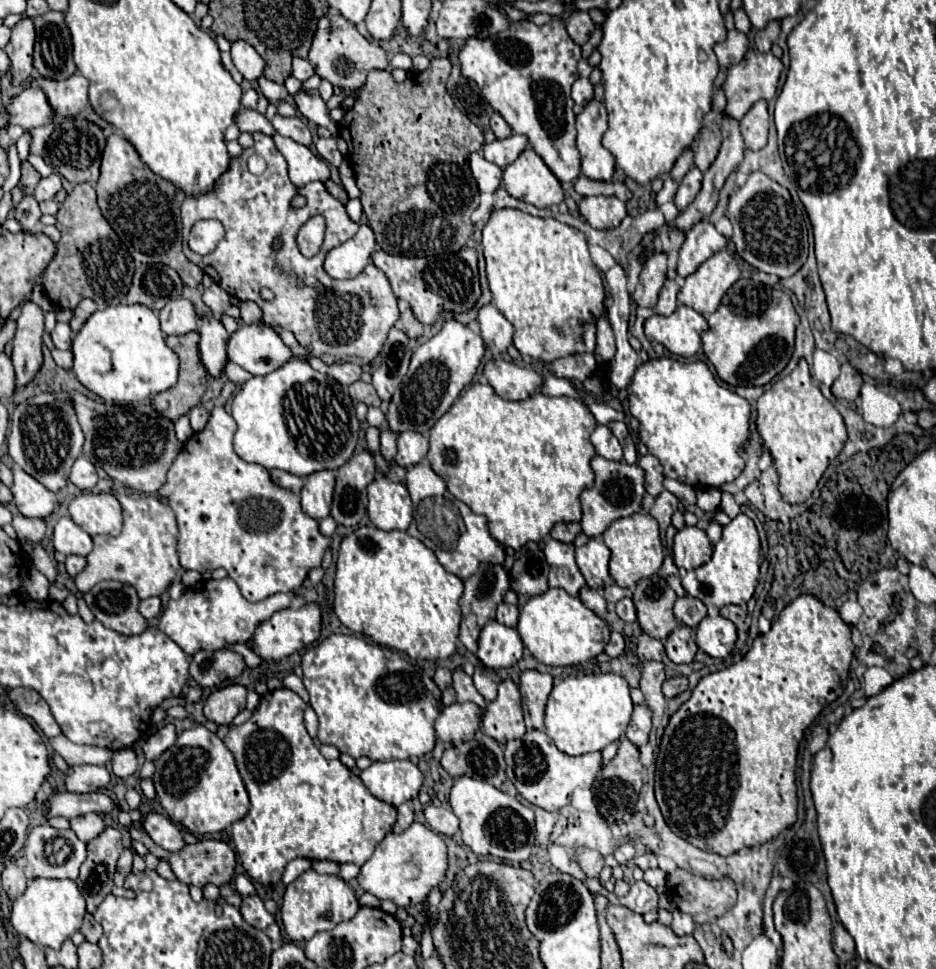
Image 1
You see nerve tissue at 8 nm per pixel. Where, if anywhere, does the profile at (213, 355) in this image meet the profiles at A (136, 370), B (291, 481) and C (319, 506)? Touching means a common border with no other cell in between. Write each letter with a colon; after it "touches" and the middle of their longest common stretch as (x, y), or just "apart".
A: apart
B: apart
C: apart

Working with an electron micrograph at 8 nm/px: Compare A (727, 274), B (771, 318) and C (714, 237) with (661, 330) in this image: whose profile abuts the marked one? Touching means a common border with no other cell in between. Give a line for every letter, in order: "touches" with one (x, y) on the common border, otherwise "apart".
A: touches (693, 309)
B: touches (703, 332)
C: apart

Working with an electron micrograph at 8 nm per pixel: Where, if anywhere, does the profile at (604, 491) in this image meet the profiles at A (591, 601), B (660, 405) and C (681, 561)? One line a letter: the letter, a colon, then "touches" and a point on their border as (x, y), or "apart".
A: apart
B: apart
C: apart

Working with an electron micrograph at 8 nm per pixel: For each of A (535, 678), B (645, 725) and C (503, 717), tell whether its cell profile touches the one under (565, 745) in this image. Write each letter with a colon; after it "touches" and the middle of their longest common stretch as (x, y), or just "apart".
A: touches (546, 703)
B: touches (629, 720)
C: apart

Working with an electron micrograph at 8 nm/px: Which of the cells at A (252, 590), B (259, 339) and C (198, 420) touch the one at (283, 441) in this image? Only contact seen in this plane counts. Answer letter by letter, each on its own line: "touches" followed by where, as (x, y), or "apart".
A: touches (235, 450)
B: touches (273, 370)
C: apart

